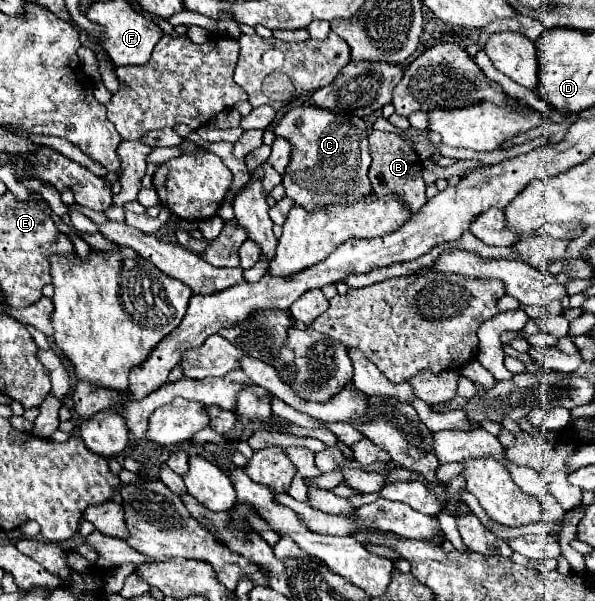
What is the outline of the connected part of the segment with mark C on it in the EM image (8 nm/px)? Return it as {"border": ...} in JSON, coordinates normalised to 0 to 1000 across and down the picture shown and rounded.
{"border":[[[516,171],[492,178],[472,205],[462,211],[466,228],[482,228],[492,238],[489,271],[476,291],[476,311],[482,328],[489,328],[506,344],[529,351],[529,344],[550,344],[556,338],[590,338],[590,331],[617,331],[627,321],[617,285],[624,271],[624,258],[617,248],[617,211],[613,201],[603,195],[587,191],[563,191],[556,185],[543,185],[536,178],[523,178]]]}

